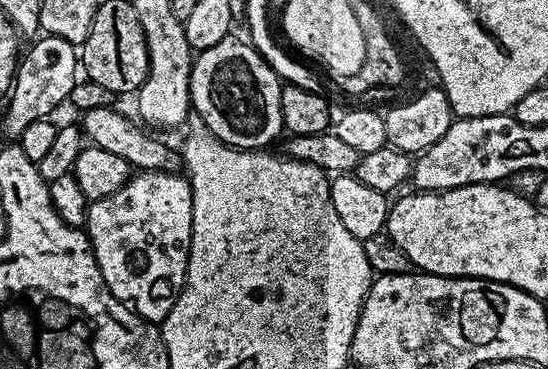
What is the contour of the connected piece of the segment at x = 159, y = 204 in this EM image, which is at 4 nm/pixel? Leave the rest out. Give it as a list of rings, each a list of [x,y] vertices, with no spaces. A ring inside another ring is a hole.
[[[148,176],[146,179],[140,180],[138,184],[132,186],[128,193],[123,193],[120,197],[110,197],[107,201],[98,202],[98,204],[94,206],[89,228],[91,238],[95,240],[95,251],[99,255],[99,262],[103,268],[103,274],[111,290],[123,301],[127,302],[135,312],[141,314],[146,321],[152,323],[166,322],[173,311],[173,307],[177,307],[177,299],[183,293],[183,288],[189,275],[189,263],[191,262],[191,194],[188,186],[171,180],[167,176]]]

